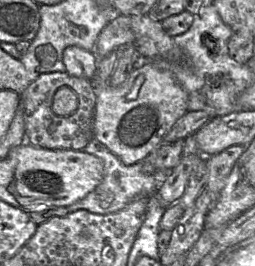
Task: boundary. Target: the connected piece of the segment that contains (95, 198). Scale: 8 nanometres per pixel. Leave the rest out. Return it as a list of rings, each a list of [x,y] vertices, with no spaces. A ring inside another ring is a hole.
[[[95,137],[85,146],[83,151],[102,160],[104,175],[101,183],[87,194],[85,198],[67,207],[69,213],[78,210],[87,210],[96,214],[111,214],[123,209],[135,198],[146,197],[157,193],[159,186],[158,176],[160,173],[158,171],[155,171],[155,173],[147,172],[147,162],[126,165]]]

